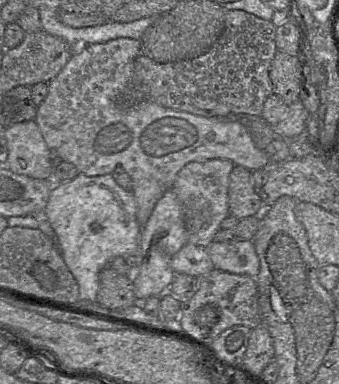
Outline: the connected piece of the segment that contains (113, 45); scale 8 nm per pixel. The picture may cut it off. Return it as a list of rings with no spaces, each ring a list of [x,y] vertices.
[[[118,38],[90,45],[81,53],[72,55],[59,74],[48,83],[48,94],[37,107],[35,121],[48,148],[56,151],[62,161],[74,164],[80,173],[93,177],[112,174],[117,167],[123,168],[133,182],[137,220],[142,228],[158,200],[172,188],[178,172],[190,162],[226,159],[250,171],[269,170],[272,162],[264,150],[255,146],[248,128],[236,118],[198,116],[166,108],[151,101],[143,101],[134,106],[121,106],[123,90],[132,81],[134,63],[140,54],[140,41]]]

